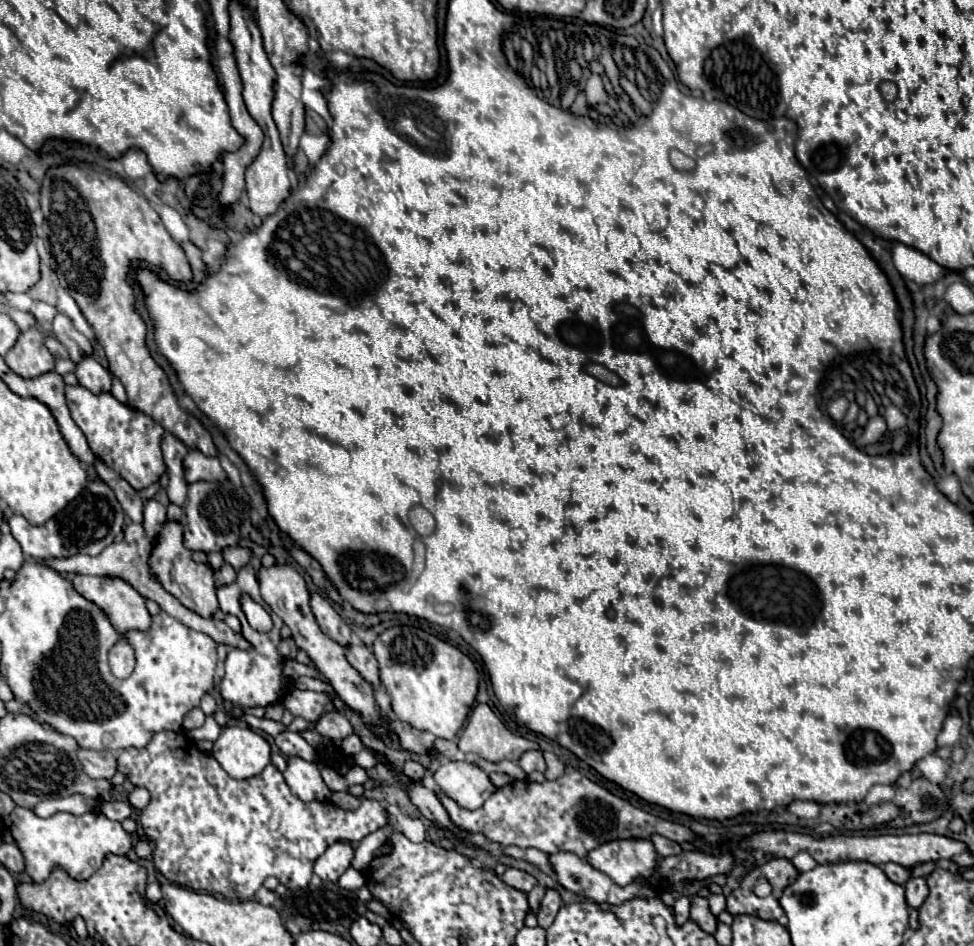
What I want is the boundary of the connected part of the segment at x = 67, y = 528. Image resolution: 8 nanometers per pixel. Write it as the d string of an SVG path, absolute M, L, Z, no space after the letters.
M97 479L97 481L89 481L85 489L45 525L35 527L25 517L13 515L9 519L9 527L13 537L21 543L25 555L35 557L39 561L47 561L51 557L71 557L79 553L99 555L123 531L123 521L125 521L125 513L113 489Z

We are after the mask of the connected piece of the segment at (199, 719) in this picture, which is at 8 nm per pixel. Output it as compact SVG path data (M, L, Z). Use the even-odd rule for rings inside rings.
M191 709L187 715L185 715L185 721L183 721L183 727L185 729L195 729L195 727L201 727L205 723L205 713L201 709Z

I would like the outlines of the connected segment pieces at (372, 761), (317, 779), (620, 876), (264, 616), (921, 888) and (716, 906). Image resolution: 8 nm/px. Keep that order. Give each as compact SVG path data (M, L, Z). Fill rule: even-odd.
M363 748L357 756L353 756L354 762L358 764L360 767L362 767L365 770L371 769L375 766L377 766L377 759L375 757L371 757L371 751L369 751L369 748Z
M291 757L283 775L291 791L301 801L331 801L331 791L315 763L303 761L301 757Z
M621 839L593 849L587 861L625 887L637 879L645 879L647 883L655 881L659 857L649 839Z
M249 597L243 599L243 611L245 611L247 621L253 629L257 629L257 631L269 631L271 629L269 613L261 605L257 605L253 599L249 599Z
M909 877L909 881L905 883L905 889L907 889L905 891L907 893L907 903L911 907L921 907L923 901L927 899L927 893L929 893L923 877Z
M711 894L708 898L713 915L718 916L726 908L726 898L723 894Z

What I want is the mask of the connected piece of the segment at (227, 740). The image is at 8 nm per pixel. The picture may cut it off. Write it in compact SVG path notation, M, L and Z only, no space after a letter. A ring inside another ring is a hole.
M225 727L211 755L233 779L247 779L271 763L271 745L249 727Z

